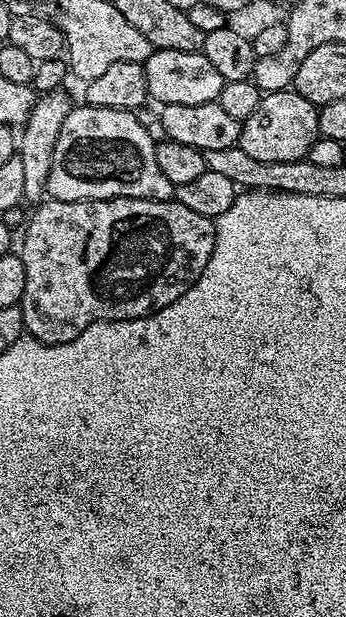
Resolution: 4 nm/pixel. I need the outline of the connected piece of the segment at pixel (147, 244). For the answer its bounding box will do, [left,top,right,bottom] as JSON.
[18,197,215,343]

